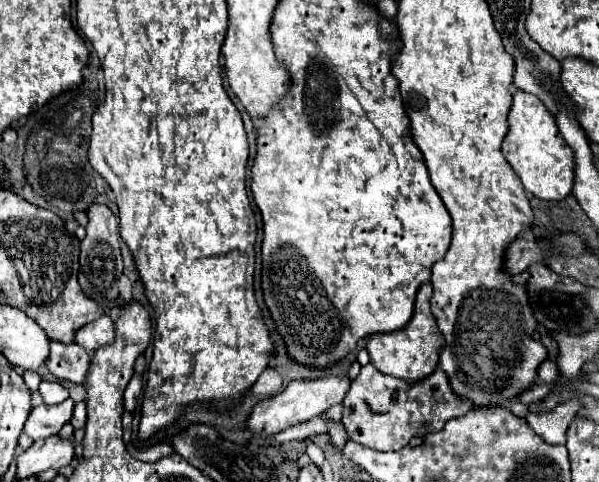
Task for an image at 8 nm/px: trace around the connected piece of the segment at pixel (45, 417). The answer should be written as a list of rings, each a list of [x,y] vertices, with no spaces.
[[[66,398],[60,404],[48,406],[48,404],[40,404],[36,408],[32,408],[26,424],[24,424],[24,432],[32,438],[32,440],[40,440],[40,438],[48,438],[60,432],[60,428],[72,418],[72,408],[75,403]]]

